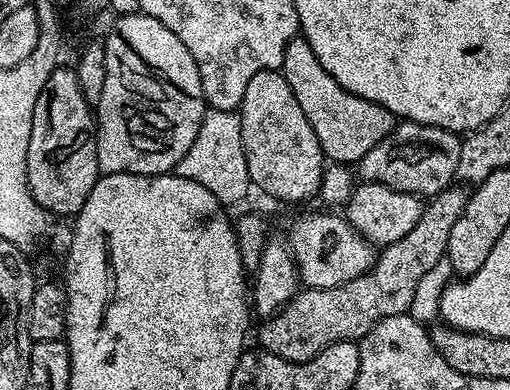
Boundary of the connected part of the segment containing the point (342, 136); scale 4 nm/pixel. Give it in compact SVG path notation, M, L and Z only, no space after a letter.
M303 35L293 37L288 44L280 69L286 83L290 83L290 91L294 91L294 99L298 99L298 107L302 107L302 115L310 119L310 127L314 127L314 135L318 135L318 143L329 162L358 163L370 147L378 147L378 143L382 143L398 124L397 118L386 111L386 107L343 89L338 79L318 63Z

